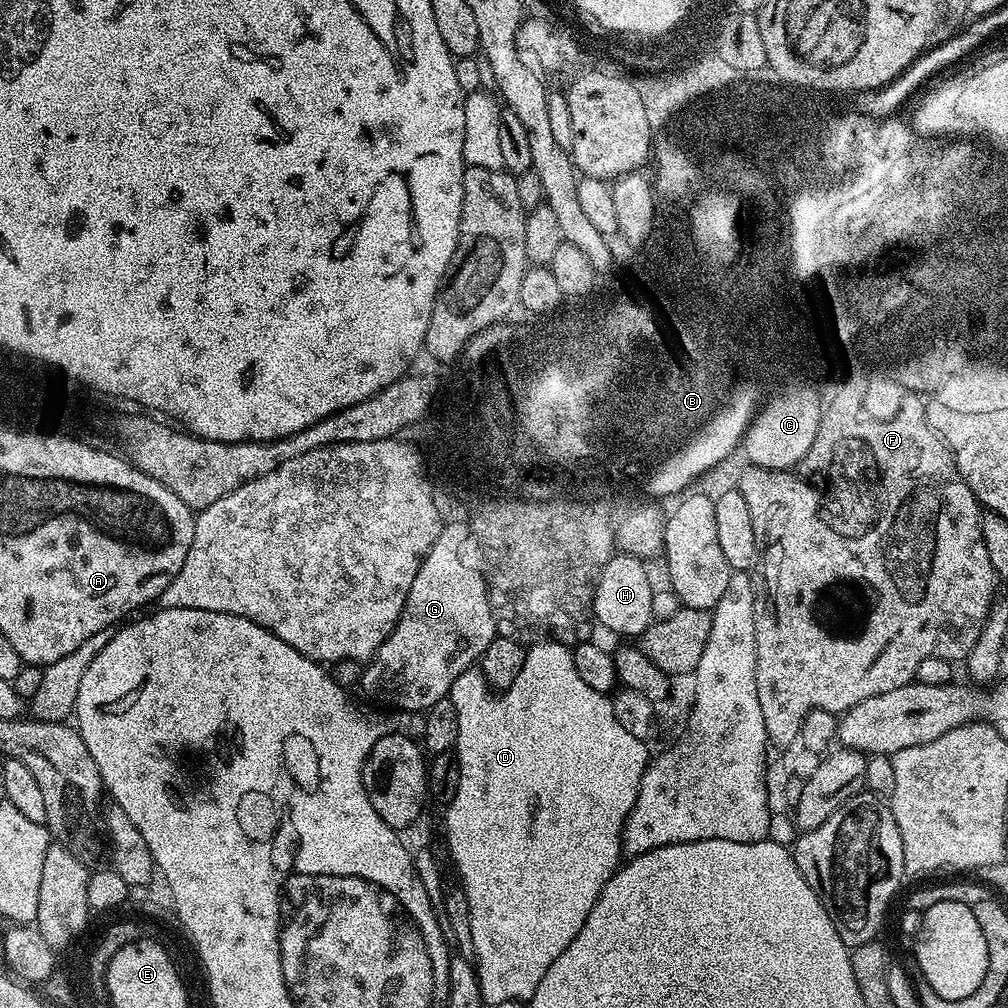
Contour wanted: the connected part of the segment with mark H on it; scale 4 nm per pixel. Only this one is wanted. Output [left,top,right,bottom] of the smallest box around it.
[592,554,653,638]

